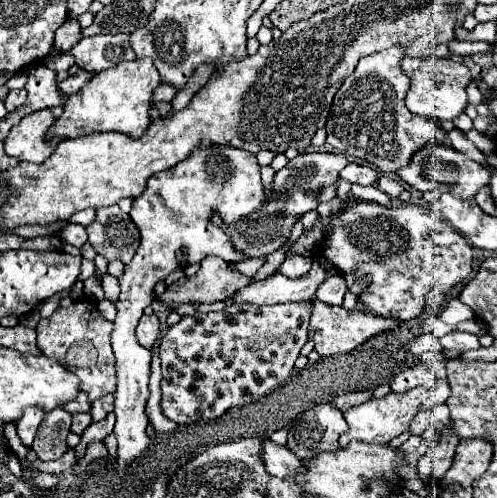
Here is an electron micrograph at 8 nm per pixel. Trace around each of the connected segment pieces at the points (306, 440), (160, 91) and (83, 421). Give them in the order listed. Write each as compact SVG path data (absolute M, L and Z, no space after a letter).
M318 404L306 410L288 432L288 448L302 460L308 462L322 452L338 450L338 438L346 432L346 420L340 410L332 404Z
M160 84L160 86L154 90L152 100L154 100L154 102L160 102L160 100L170 102L170 100L174 98L174 94L176 94L176 90L174 90L170 84Z
M76 412L76 414L72 414L72 432L82 434L88 428L90 422L92 422L92 416L88 412Z

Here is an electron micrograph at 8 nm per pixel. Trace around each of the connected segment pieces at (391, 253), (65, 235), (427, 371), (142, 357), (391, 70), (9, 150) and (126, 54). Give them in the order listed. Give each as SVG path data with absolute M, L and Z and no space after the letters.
M348 200L330 218L332 230L326 234L320 254L342 274L352 272L356 280L368 280L360 302L370 314L410 320L429 308L430 314L437 315L450 288L470 274L472 248L432 208L418 204L386 208L370 200Z
M68 222L68 224L60 230L60 238L66 240L68 244L72 244L72 246L78 246L78 248L88 242L88 238L86 238L86 228L84 228L82 224L72 224L72 222Z
M420 362L418 366L400 372L390 382L392 392L406 392L418 386L424 386L428 392L432 392L436 396L436 402L446 402L446 398L450 396L450 388L444 362Z
M198 146L190 158L178 166L158 172L148 180L146 190L134 198L130 218L140 228L140 248L126 270L120 282L120 298L116 300L118 318L112 330L112 348L116 356L116 426L114 434L118 438L118 470L128 472L128 468L144 456L150 446L146 436L148 418L144 414L148 400L148 376L150 376L150 350L140 346L134 336L142 310L154 300L154 286L164 280L174 270L184 270L190 264L204 260L214 254L226 262L246 260L248 256L242 250L236 250L230 236L210 222L210 216L216 212L226 226L232 226L252 212L260 210L266 204L262 182L260 182L260 164L256 154L248 150L238 150L232 146Z
M390 46L378 54L360 58L354 72L342 82L334 96L326 122L326 142L340 154L364 160L382 172L396 172L408 164L412 154L424 144L448 144L438 120L410 114L404 106L410 78L402 70L402 46Z
M40 110L24 116L4 140L6 154L18 160L42 164L52 154L58 142L58 138L54 138L50 144L44 142L44 134L52 126L52 122L54 122L54 116L50 114L50 110Z
M100 34L82 38L72 50L68 50L68 54L74 56L80 68L94 72L116 66L122 60L136 60L128 34Z

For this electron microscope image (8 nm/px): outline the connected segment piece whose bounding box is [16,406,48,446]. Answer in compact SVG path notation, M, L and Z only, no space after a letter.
M30 406L30 408L24 410L24 416L16 422L18 436L20 436L20 440L22 440L24 446L32 446L34 436L36 436L36 430L42 424L42 418L46 418L46 414L48 412L46 410L38 410L38 406L36 408Z

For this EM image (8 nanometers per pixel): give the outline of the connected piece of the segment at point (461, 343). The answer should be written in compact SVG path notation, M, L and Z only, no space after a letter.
M450 332L444 338L440 338L442 348L452 350L452 352L466 352L470 348L480 348L478 336L476 334L462 334L462 332Z

